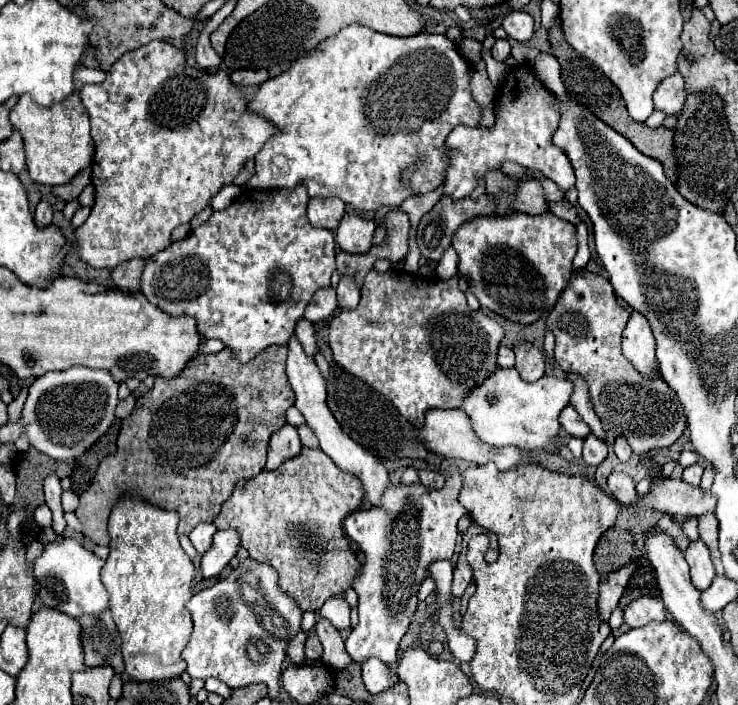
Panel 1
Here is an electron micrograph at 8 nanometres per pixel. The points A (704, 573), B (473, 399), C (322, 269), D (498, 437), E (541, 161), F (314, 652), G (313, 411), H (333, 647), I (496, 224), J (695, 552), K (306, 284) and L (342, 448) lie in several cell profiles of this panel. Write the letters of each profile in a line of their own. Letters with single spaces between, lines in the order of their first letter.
A J
B D
C K
E
F
G L
H
I

